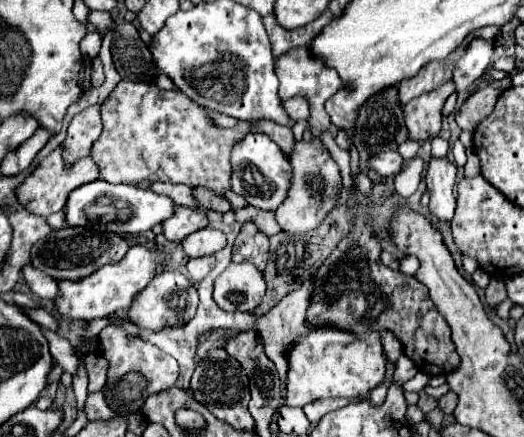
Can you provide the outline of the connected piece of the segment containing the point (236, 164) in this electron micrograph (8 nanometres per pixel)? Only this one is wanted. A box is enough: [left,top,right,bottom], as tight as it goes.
[230,132,290,210]

